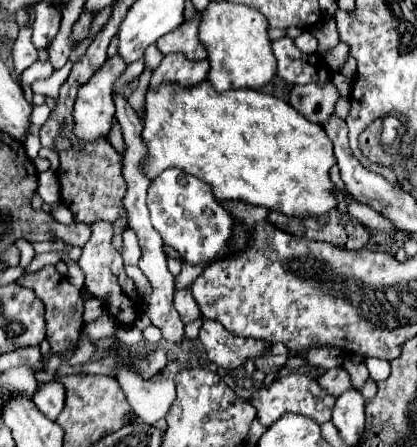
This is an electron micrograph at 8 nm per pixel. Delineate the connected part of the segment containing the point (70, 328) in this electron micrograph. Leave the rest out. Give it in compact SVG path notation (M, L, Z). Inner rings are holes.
M45 266L37 272L27 272L23 274L19 280L17 280L19 286L23 288L29 288L35 292L35 296L45 304L45 322L47 322L47 342L51 344L51 350L53 354L61 352L61 350L67 350L71 346L75 346L75 342L79 340L79 332L83 328L83 318L81 314L75 310L81 300L77 300L79 296L79 290L75 286L71 286L67 282L67 278L63 278L55 266Z

